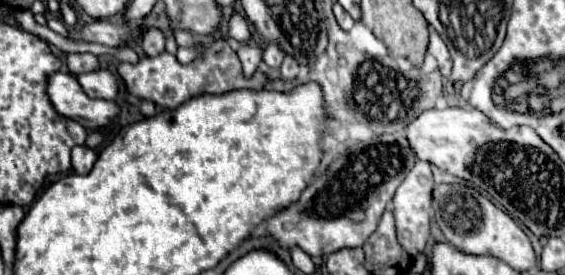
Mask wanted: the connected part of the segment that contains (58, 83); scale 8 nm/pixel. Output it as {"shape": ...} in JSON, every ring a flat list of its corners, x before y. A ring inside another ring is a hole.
{"shape":[[50,74,46,82,46,94,60,116,74,120,88,130,98,130,106,126,118,114,116,102,88,98,84,90,80,90,74,74]]}

